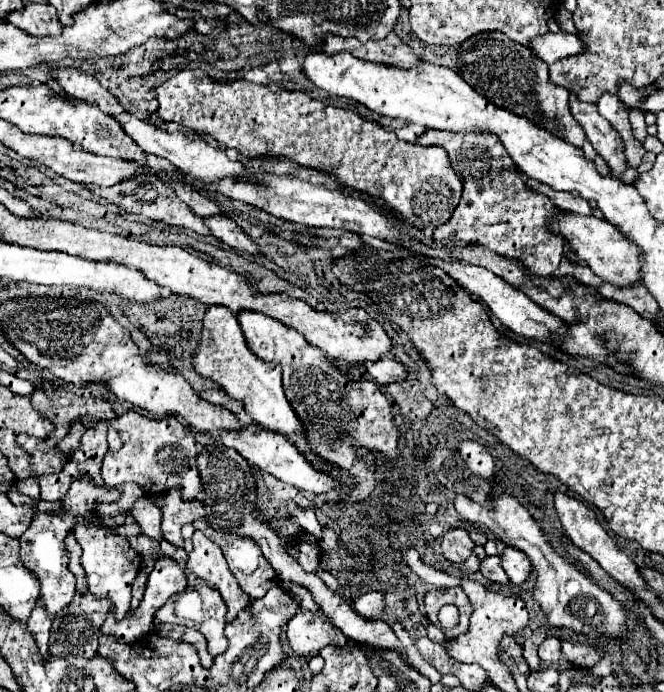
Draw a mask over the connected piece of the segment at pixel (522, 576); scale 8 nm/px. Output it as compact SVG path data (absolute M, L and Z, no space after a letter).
M507 547L501 555L501 565L505 569L505 573L509 575L509 581L513 585L521 585L523 581L527 581L529 573L531 573L531 561L529 557L515 549L515 547Z

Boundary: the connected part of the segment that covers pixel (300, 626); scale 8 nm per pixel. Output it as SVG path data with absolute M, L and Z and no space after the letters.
M299 609L287 623L287 639L297 657L313 657L325 645L345 643L345 637L327 619L305 609Z

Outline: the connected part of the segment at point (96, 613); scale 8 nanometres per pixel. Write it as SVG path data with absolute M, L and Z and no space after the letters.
M73 531L67 533L65 539L67 551L69 551L69 571L75 575L77 581L77 591L75 591L75 599L53 619L53 627L51 627L51 639L49 639L49 655L55 657L67 657L67 655L79 655L85 659L91 659L97 653L97 639L101 637L101 625L105 621L105 615L111 607L111 603L107 599L95 599L85 583L85 573L83 567L79 563L81 557L81 547L77 545L77 539L73 537Z

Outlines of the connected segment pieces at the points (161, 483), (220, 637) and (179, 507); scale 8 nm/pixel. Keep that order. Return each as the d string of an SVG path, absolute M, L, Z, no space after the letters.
M125 411L123 415L109 421L111 427L119 433L127 433L131 437L129 443L123 445L119 453L107 453L103 459L103 481L107 485L119 483L137 483L143 487L145 495L157 497L177 485L183 487L185 499L197 499L201 493L201 479L195 467L195 437L191 429L181 425L175 415L167 415L163 419L147 419L135 411Z
M201 585L199 589L191 589L191 591L183 591L183 593L173 595L155 613L155 619L159 623L175 623L175 625L185 625L185 627L191 627L191 629L201 631L205 635L205 639L207 639L209 653L213 657L217 657L217 655L225 653L225 649L227 649L227 637L223 635L223 629L225 629L225 613L227 613L227 605L221 599L221 595L217 593L217 589L207 587L207 585Z
M173 489L169 493L165 493L165 505L163 505L163 521L161 521L161 529L163 535L169 543L183 547L183 539L181 539L181 527L185 523L193 523L195 519L205 515L203 503L201 501L185 501L181 497L181 489Z

